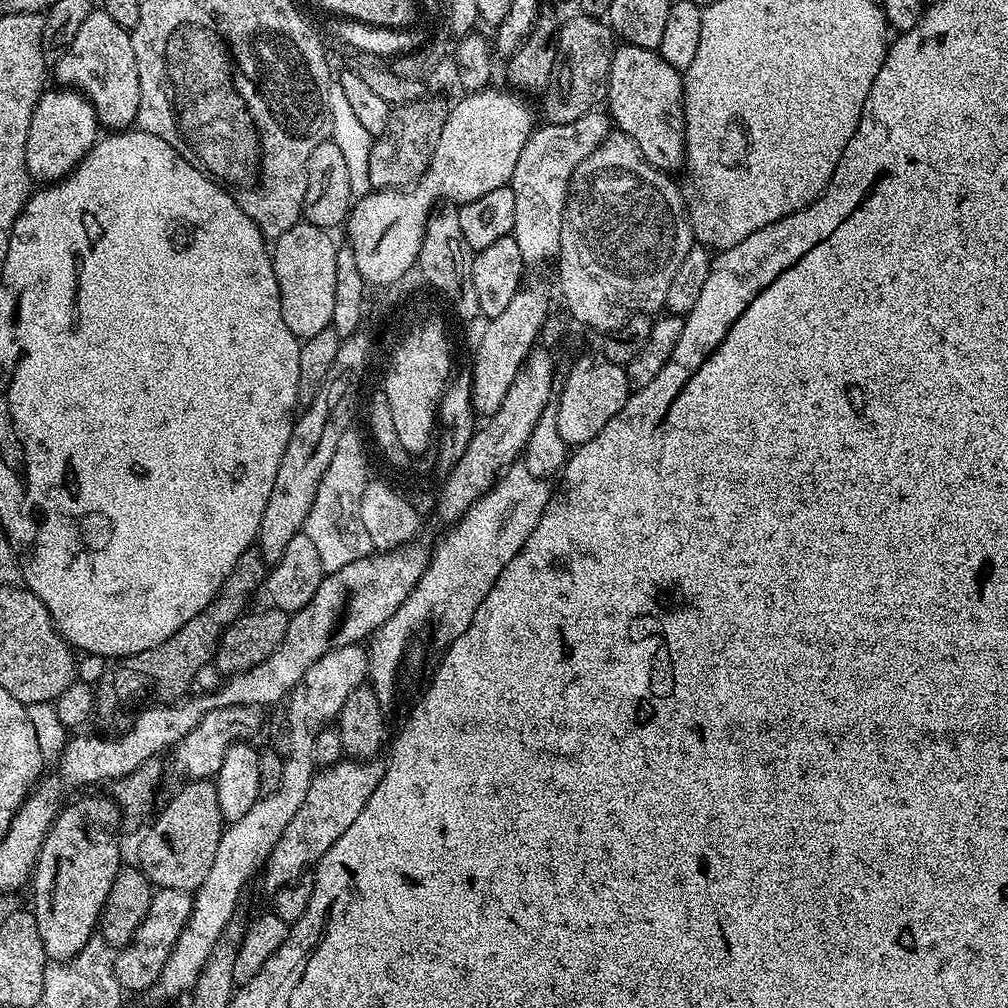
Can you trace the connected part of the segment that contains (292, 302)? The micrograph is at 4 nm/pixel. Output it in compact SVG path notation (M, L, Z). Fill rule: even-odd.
M301 222L290 226L286 234L282 234L271 245L272 269L274 278L278 282L278 294L280 295L280 309L286 326L290 326L297 340L303 342L314 338L314 334L322 334L322 330L331 328L334 318L334 286L338 286L338 247L337 241L332 241L333 233L326 228L319 228L307 222Z

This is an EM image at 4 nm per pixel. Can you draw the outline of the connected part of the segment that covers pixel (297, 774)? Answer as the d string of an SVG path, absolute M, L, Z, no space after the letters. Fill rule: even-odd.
M351 644L322 654L322 658L318 658L318 662L314 662L314 666L302 674L302 682L298 682L298 686L288 693L286 719L290 730L290 750L284 756L282 782L278 782L278 790L263 793L254 806L250 806L249 812L231 821L218 838L218 850L214 854L214 863L210 865L210 874L206 874L202 886L196 889L190 918L182 934L178 934L178 942L174 942L174 950L170 958L166 958L166 966L162 966L162 974L150 989L150 996L154 999L172 1000L175 996L183 997L191 993L202 966L206 966L206 958L210 958L210 950L214 950L214 942L218 942L222 930L233 923L236 903L252 871L256 868L256 872L264 864L289 825L290 818L302 806L306 790L310 790L312 777L318 771L314 758L314 742L318 734L322 734L322 730L340 715L346 698L350 698L352 691L365 683L367 674L367 651L360 644Z

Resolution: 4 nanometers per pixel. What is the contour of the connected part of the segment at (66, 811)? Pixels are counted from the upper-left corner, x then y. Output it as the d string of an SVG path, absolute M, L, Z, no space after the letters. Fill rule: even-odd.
M111 795L84 796L73 804L65 803L56 814L56 819L48 827L47 835L40 847L35 869L30 877L32 886L32 904L30 911L38 922L38 934L42 937L44 955L49 961L59 962L74 958L82 946L97 931L100 923L100 911L104 908L106 898L116 881L122 861L120 861L120 844L112 831L122 821L122 813Z

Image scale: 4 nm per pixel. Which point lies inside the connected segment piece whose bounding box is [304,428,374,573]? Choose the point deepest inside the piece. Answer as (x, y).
(347, 475)

